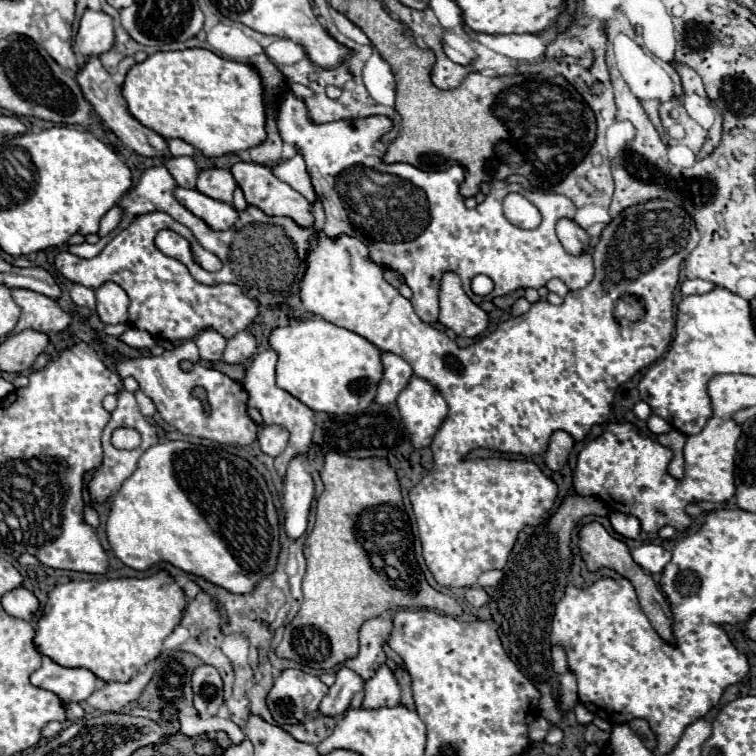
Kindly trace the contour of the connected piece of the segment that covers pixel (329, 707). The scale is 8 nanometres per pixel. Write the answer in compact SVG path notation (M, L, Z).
M340 667L338 673L336 673L336 681L330 687L328 695L322 699L318 711L324 717L340 717L340 715L344 715L348 711L348 707L350 707L350 701L352 701L354 693L362 691L362 687L364 687L364 681L362 681L362 677L358 673L354 673L348 667Z

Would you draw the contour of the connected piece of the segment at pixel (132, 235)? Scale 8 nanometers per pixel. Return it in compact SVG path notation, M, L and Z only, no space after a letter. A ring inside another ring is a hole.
M152 211L136 215L136 219L126 229L122 229L100 255L92 259L82 259L62 251L56 257L56 269L72 283L80 283L90 289L98 289L106 281L118 283L130 297L128 325L148 331L154 337L178 341L192 339L204 329L216 329L226 339L230 339L238 331L248 329L248 325L258 315L256 303L246 297L238 285L202 285L194 281L184 263L164 255L156 247L154 237L160 229L176 231L194 245L194 251L204 251L186 225L162 211Z

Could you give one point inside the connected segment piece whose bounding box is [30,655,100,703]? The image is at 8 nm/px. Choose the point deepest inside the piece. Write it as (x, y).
(70, 685)

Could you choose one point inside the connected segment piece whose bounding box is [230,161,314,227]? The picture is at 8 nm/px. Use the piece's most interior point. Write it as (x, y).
(261, 188)

